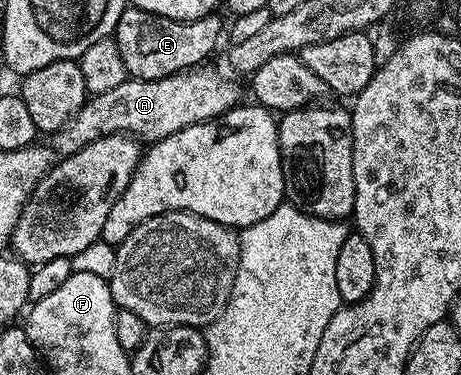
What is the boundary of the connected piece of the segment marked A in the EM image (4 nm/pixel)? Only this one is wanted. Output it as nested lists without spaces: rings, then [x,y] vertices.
[[[209,67],[190,68],[158,80],[126,78],[123,86],[115,86],[115,90],[107,90],[98,96],[90,95],[73,119],[58,132],[52,133],[54,153],[61,158],[73,156],[100,136],[128,134],[141,142],[162,140],[192,124],[216,120],[224,112],[238,107],[243,97],[236,79],[230,78],[224,71],[216,72]]]

